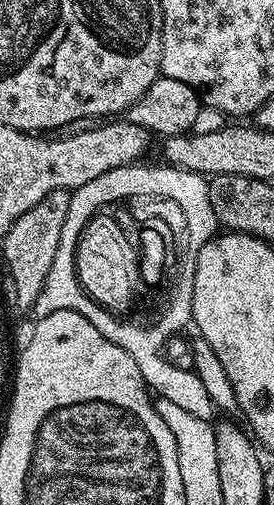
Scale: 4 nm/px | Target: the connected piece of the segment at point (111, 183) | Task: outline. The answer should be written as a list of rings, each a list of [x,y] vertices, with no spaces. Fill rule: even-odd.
[[[165,163],[159,165],[122,165],[113,171],[105,171],[105,175],[97,175],[85,187],[71,193],[69,215],[65,215],[65,227],[61,227],[61,243],[57,243],[57,255],[53,259],[53,267],[49,267],[49,279],[45,279],[45,287],[41,287],[41,295],[37,295],[37,303],[33,307],[36,318],[53,315],[53,311],[77,311],[77,315],[85,315],[105,339],[117,343],[137,363],[143,381],[155,397],[164,397],[177,403],[185,411],[197,415],[197,419],[211,421],[216,412],[214,403],[209,399],[209,391],[197,379],[194,371],[181,371],[173,367],[173,363],[165,352],[165,346],[186,325],[192,324],[191,300],[193,299],[193,275],[195,274],[196,255],[201,247],[217,233],[217,222],[210,206],[208,180],[200,173],[189,172],[188,169],[173,168]],[[97,219],[109,219],[133,255],[135,263],[135,283],[125,307],[115,309],[107,307],[101,311],[101,305],[91,305],[83,293],[83,277],[79,269],[79,249],[85,235],[85,223],[91,225]]]

